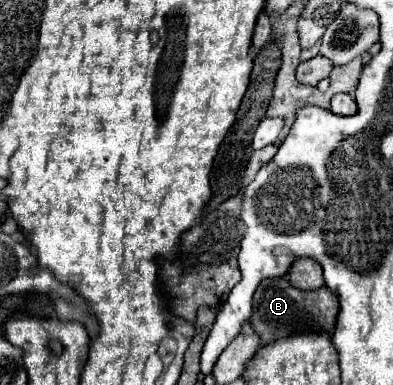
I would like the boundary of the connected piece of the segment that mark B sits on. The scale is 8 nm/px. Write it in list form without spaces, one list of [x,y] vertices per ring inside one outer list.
[[[285,276],[279,278],[267,278],[259,284],[253,296],[253,316],[251,324],[261,336],[261,344],[267,344],[271,340],[301,334],[301,332],[327,332],[333,334],[335,330],[335,316],[337,316],[339,304],[337,296],[327,290],[325,286],[319,290],[303,292],[299,288],[293,288]]]

